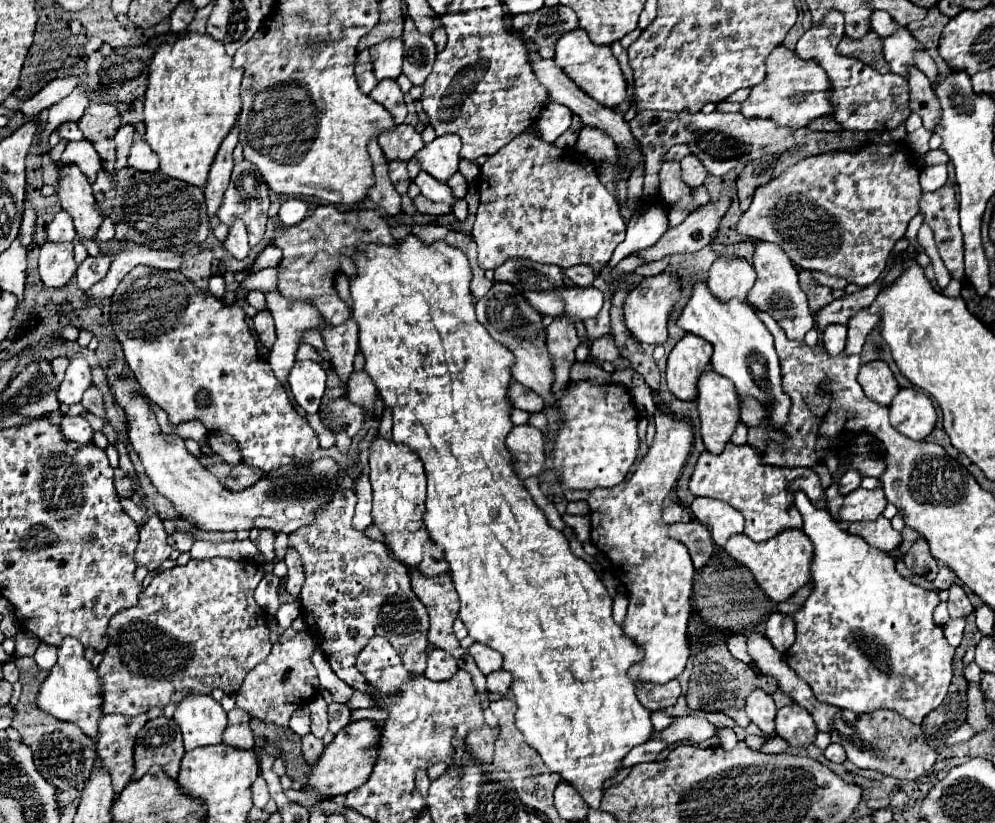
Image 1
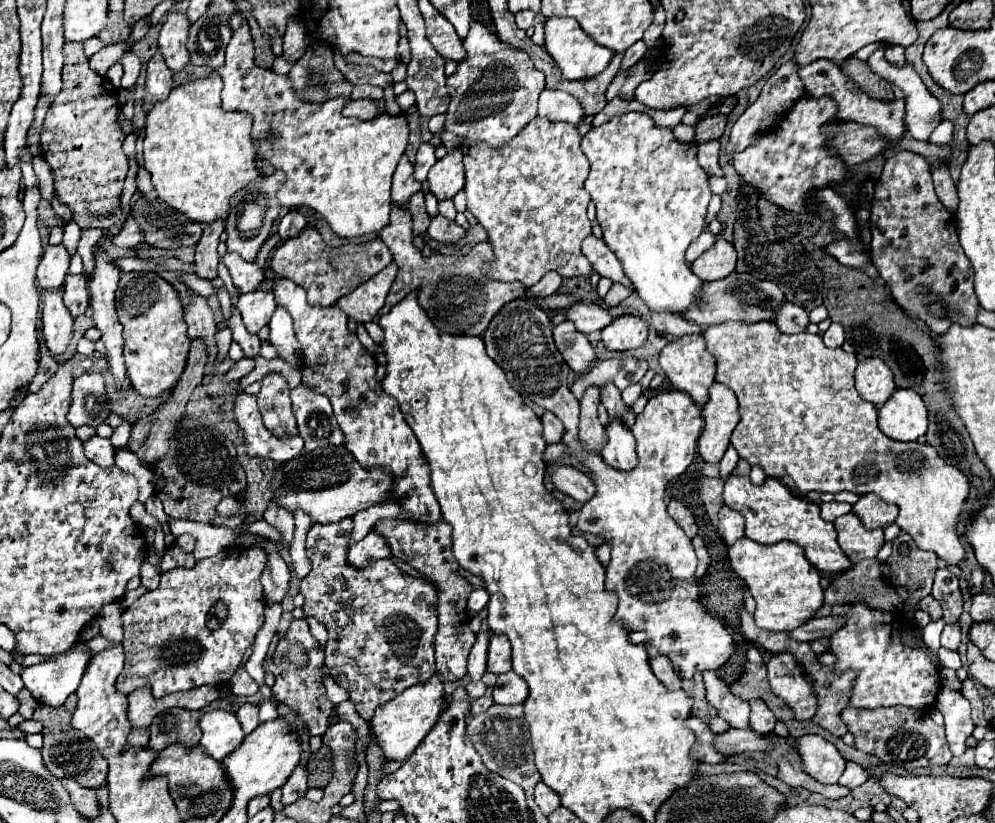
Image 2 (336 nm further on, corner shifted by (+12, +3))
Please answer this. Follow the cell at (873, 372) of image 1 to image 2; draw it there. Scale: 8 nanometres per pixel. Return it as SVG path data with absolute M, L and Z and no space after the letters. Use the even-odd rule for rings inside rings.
M876 357L862 359L856 369L856 391L862 399L874 403L876 407L882 407L884 401L894 393L894 377L888 365L884 365Z

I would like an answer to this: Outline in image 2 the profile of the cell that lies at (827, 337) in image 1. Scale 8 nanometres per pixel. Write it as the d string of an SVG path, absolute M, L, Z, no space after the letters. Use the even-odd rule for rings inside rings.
M832 323L830 325L830 329L822 335L824 337L824 343L826 343L826 347L830 347L830 349L836 349L836 347L842 347L842 343L844 343L844 327L840 325L840 323Z

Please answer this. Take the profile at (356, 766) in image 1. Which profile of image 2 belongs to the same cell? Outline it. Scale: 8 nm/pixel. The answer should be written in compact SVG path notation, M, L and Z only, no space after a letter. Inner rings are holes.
M436 675L428 679L426 683L408 687L396 699L378 707L368 725L370 725L370 733L374 741L378 743L378 747L384 753L384 759L386 761L406 761L414 753L418 743L424 739L424 735L438 721L438 715L442 709L444 709L444 691Z

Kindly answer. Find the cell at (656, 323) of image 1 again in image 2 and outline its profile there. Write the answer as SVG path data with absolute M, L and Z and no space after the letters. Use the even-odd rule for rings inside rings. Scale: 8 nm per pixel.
M620 315L602 329L602 341L610 351L630 351L644 345L648 323L636 315Z

